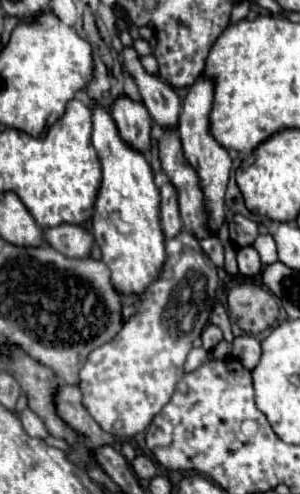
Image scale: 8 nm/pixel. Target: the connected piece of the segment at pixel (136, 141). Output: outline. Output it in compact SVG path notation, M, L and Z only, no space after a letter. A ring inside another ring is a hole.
M119 97L113 103L111 117L117 125L119 137L135 151L145 153L149 149L149 133L153 119L143 103L135 103L129 97Z

